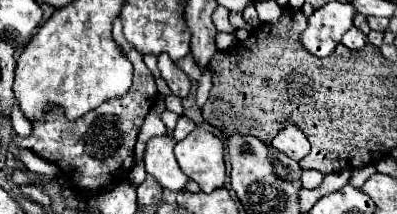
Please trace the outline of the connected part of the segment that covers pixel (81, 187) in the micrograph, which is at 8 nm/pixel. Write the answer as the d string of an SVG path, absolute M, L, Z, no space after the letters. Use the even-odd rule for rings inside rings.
M121 17L113 21L113 39L125 53L129 61L133 61L133 85L123 97L109 99L97 107L97 111L89 111L85 117L79 117L77 121L65 121L61 113L53 113L49 121L43 121L41 125L33 125L33 135L23 139L17 137L17 145L23 149L35 151L39 157L51 161L57 165L61 177L75 189L79 195L93 197L101 193L101 189L113 187L119 177L125 177L131 167L135 165L135 139L143 125L143 119L151 111L151 107L157 103L157 87L151 71L143 63L143 55L129 45L121 33ZM115 159L115 169L113 161Z

